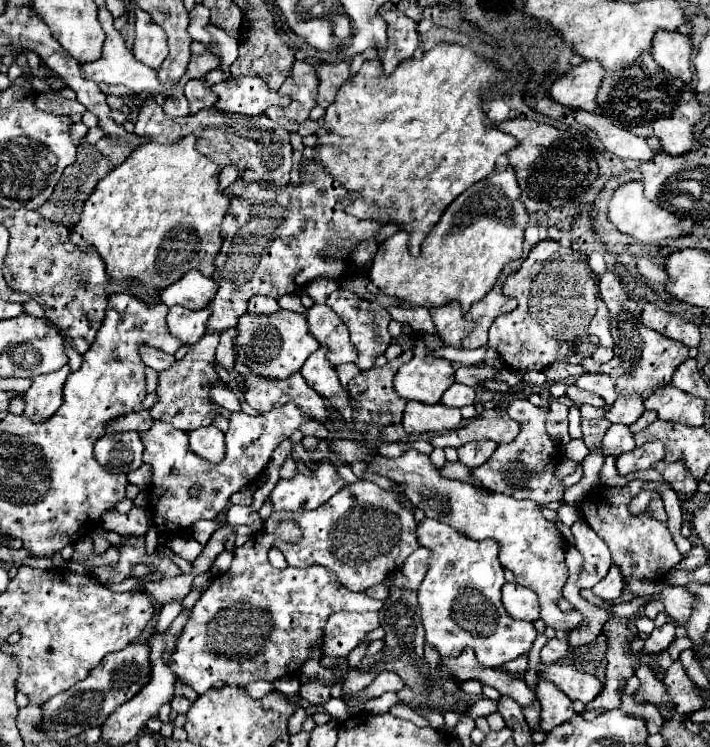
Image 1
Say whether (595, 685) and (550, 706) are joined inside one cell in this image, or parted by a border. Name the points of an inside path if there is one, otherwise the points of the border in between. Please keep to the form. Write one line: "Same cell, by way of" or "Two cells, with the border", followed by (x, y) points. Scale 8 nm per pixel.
Two cells, with the border (539, 672), (543, 675), (543, 678), (546, 678), (547, 680), (549, 680), (549, 682), (553, 682), (555, 686), (558, 686), (572, 701)

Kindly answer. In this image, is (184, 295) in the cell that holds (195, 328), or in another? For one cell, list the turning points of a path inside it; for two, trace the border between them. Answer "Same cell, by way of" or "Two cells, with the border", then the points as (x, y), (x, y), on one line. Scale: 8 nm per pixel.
Two cells, with the border (170, 307), (179, 305), (184, 306), (189, 310), (202, 310), (203, 308), (208, 307)

